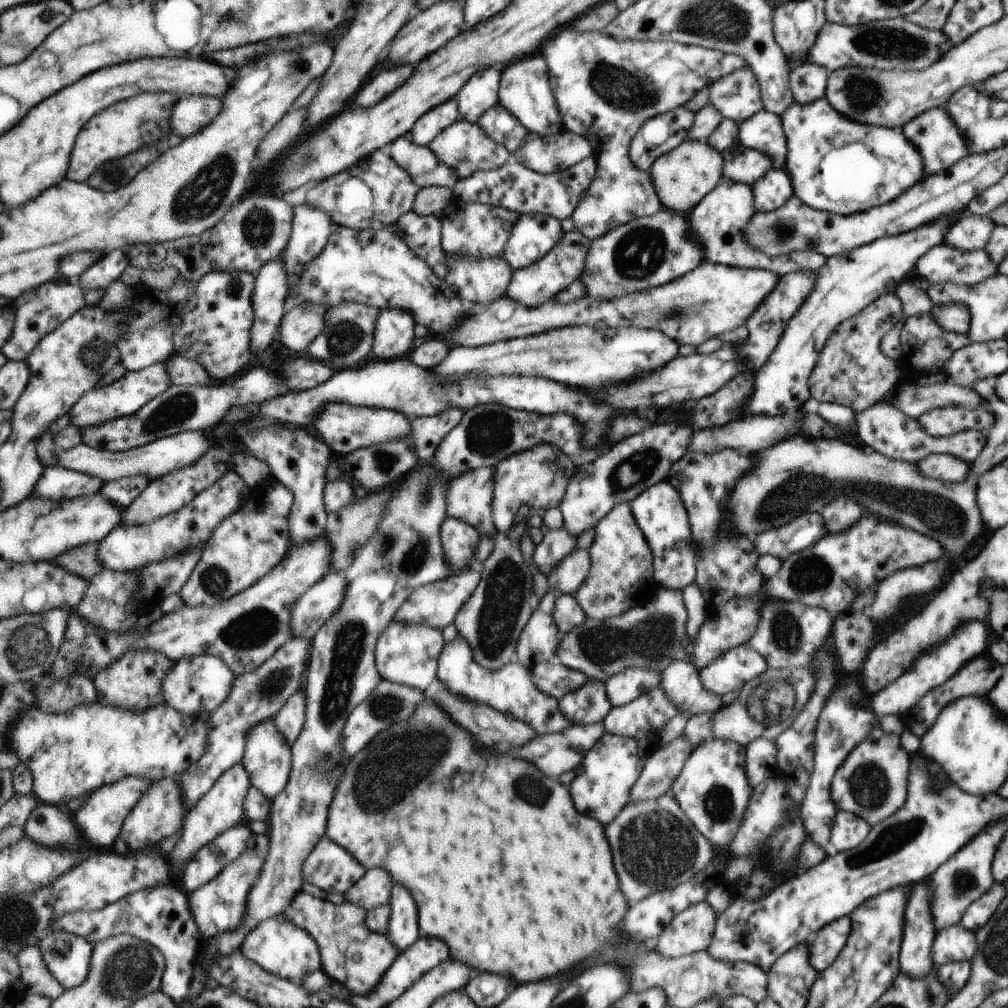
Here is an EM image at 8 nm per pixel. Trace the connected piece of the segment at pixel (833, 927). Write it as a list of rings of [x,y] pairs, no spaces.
[[[848,916],[831,922],[813,935],[807,947],[810,952],[810,964],[817,971],[822,972],[830,968],[838,958],[838,954],[842,952],[842,948],[846,946],[850,930],[852,930],[852,920]]]

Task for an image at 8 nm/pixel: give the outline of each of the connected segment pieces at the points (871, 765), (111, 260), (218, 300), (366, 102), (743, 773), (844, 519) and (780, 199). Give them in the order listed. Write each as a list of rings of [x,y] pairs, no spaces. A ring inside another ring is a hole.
[[[879,726],[872,729],[870,736],[852,750],[852,758],[843,762],[848,766],[844,766],[844,770],[840,770],[840,778],[836,778],[836,802],[840,802],[838,811],[860,815],[872,827],[886,821],[906,802],[911,757],[903,748],[902,736],[888,734]]]
[[[114,250],[106,254],[100,264],[92,266],[84,276],[82,276],[82,285],[85,292],[88,290],[108,290],[112,282],[116,282],[124,272],[128,272],[130,260],[126,256],[125,250]]]
[[[237,272],[208,273],[181,311],[184,324],[176,330],[176,354],[198,360],[218,380],[240,374],[252,362],[252,328],[256,320],[254,295],[257,276]]]
[[[396,66],[396,68],[388,68],[382,70],[378,76],[374,76],[368,84],[364,84],[364,88],[360,90],[360,94],[356,94],[355,107],[358,108],[374,108],[374,104],[382,102],[382,98],[390,97],[400,86],[407,84],[408,78],[414,73],[414,66]]]
[[[714,738],[690,753],[672,792],[695,826],[714,846],[728,848],[743,821],[753,787],[747,778],[747,746],[726,738]]]
[[[838,497],[830,505],[826,505],[820,513],[828,533],[842,533],[843,530],[848,530],[854,526],[854,522],[860,520],[862,506],[858,500]]]
[[[771,169],[751,187],[756,212],[780,209],[795,196],[794,180],[786,169]]]

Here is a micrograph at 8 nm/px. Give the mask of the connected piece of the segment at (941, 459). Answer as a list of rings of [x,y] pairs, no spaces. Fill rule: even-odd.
[[[934,454],[924,458],[924,462],[918,462],[919,470],[924,470],[923,474],[932,480],[940,482],[964,482],[964,478],[968,478],[972,464],[950,456],[950,454]]]

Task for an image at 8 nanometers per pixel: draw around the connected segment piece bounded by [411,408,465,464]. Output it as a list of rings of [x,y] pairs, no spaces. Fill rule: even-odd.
[[[451,408],[428,418],[415,418],[411,421],[411,436],[413,436],[418,460],[424,460],[428,464],[433,459],[440,440],[459,425],[464,413],[465,411],[460,408]]]

